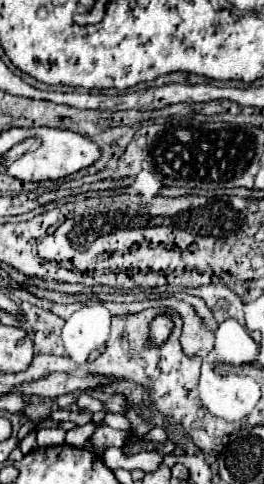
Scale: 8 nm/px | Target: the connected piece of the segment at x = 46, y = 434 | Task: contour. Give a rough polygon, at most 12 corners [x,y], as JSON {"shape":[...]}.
{"shape":[[40,429],[38,445],[62,445],[64,431],[62,429]]}

